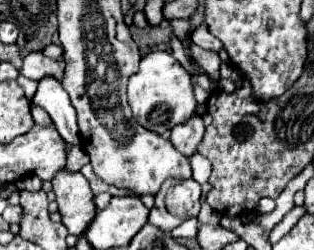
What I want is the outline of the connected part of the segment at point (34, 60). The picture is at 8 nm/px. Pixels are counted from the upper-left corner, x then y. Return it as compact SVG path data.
M29 52L23 58L23 68L21 74L31 78L31 80L41 80L43 76L55 76L57 80L63 78L63 70L65 70L65 62L61 60L53 60L43 56L41 52Z

